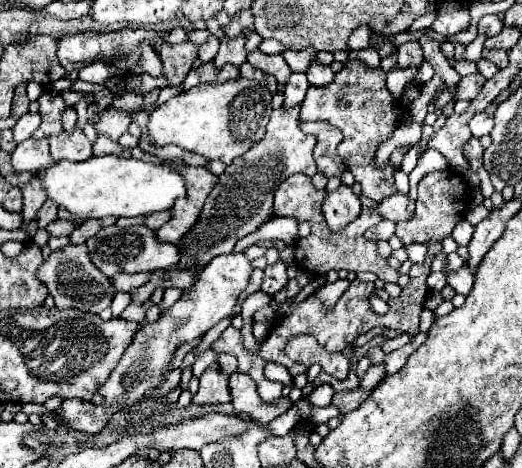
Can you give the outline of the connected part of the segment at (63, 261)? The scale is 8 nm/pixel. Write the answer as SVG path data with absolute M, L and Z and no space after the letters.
M67 245L59 251L53 251L43 267L39 267L39 279L49 285L49 295L53 295L59 309L75 307L87 313L99 313L101 309L111 305L117 293L111 279L107 279L101 271L97 271L95 265L91 265L85 245Z

